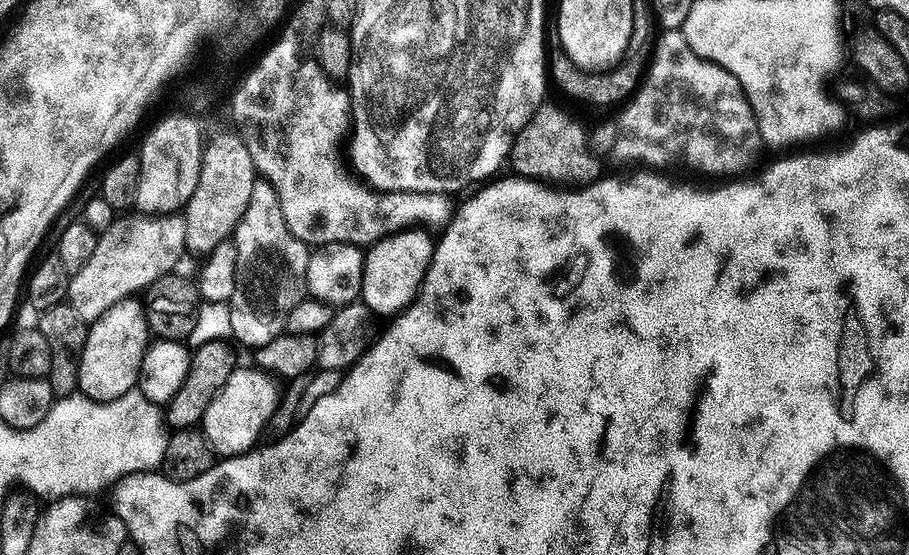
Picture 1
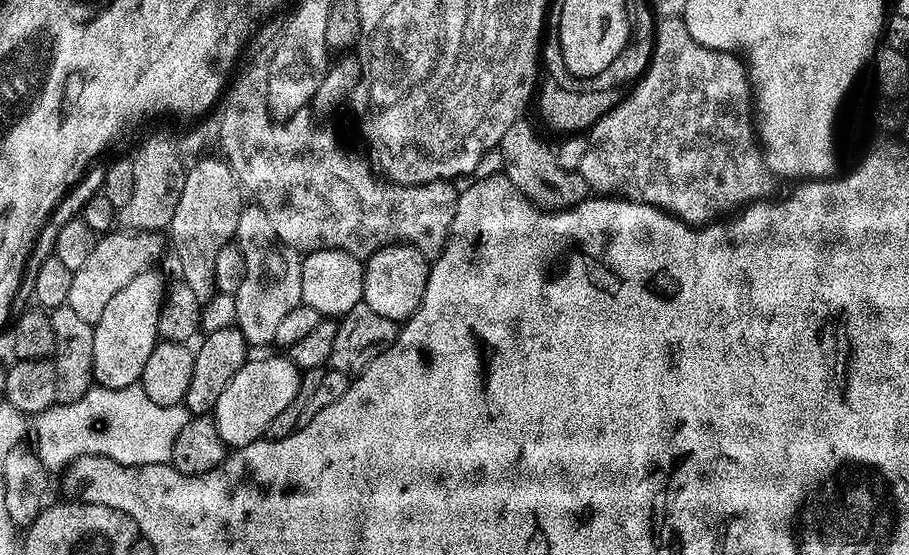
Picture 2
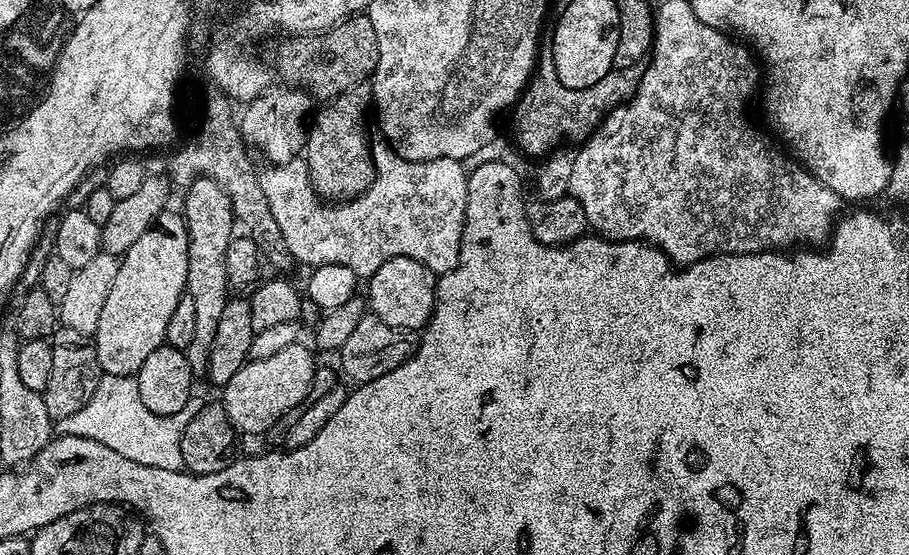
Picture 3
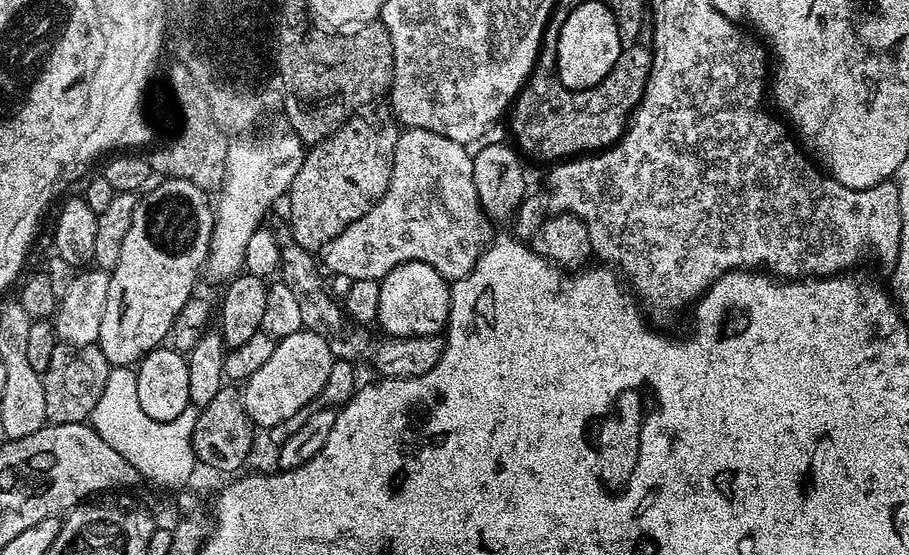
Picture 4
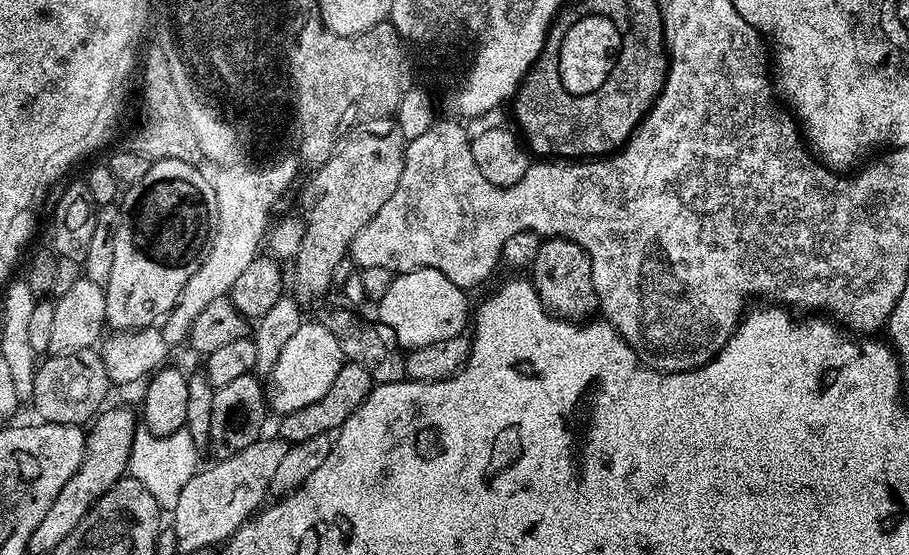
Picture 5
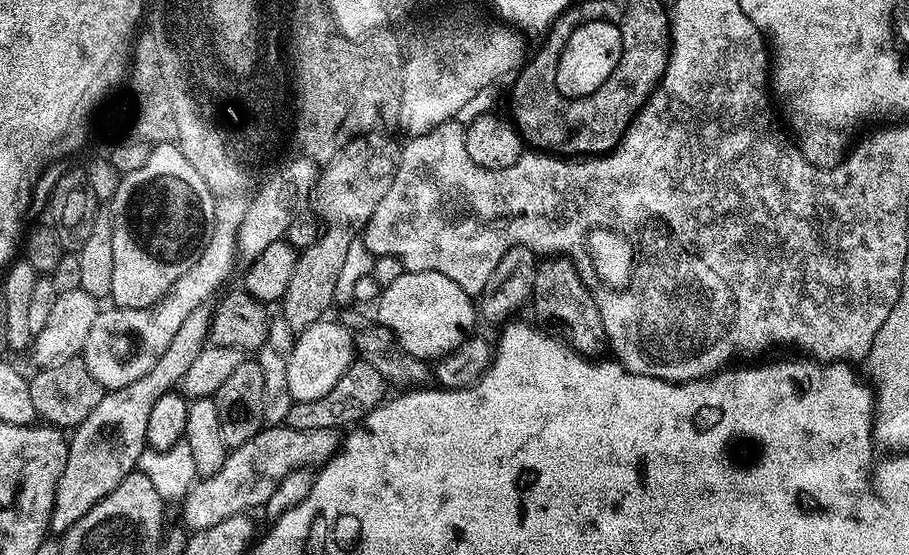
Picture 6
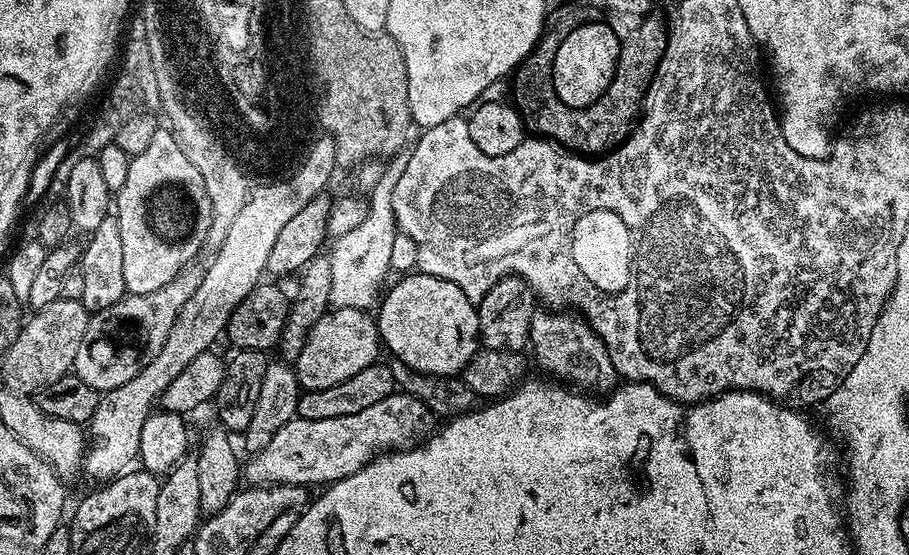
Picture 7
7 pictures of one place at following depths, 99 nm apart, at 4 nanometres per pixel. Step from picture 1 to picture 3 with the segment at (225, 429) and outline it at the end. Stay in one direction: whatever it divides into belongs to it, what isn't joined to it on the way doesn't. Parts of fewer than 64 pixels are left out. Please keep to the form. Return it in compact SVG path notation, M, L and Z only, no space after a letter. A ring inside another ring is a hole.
M297 342L271 358L249 360L242 370L238 370L238 374L234 374L234 378L230 378L228 384L223 385L222 403L237 433L249 432L252 436L259 432L260 435L267 434L282 414L300 408L308 400L308 391L318 367L318 361L312 357L313 349L309 348L304 342Z

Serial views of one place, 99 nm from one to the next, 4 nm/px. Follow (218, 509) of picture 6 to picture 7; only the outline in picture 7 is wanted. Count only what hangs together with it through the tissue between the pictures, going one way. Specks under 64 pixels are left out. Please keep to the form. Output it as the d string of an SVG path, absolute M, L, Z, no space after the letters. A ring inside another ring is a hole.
M393 390L382 402L374 402L358 414L346 418L294 419L286 422L261 452L249 455L242 476L249 485L327 485L354 474L369 464L382 450L407 450L419 445L433 431L434 413L428 405L408 392Z

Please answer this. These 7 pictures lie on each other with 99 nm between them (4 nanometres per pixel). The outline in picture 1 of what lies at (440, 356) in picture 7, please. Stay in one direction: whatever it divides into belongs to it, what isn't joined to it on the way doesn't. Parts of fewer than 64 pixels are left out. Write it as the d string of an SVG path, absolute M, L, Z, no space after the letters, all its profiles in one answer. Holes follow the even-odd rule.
M417 227L409 228L378 241L363 253L364 269L360 295L363 304L377 317L395 317L411 306L412 301L416 299L432 261L434 240L428 236L431 235L427 231Z

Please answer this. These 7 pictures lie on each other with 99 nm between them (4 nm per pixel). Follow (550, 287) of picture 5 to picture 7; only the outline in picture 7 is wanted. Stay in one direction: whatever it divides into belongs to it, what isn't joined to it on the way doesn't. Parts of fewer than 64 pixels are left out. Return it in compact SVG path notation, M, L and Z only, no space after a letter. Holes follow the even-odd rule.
M541 307L532 316L528 344L537 362L546 371L543 373L573 389L588 394L607 394L617 387L618 373L610 358L610 350L606 350L606 342L598 338L592 325L579 311Z

